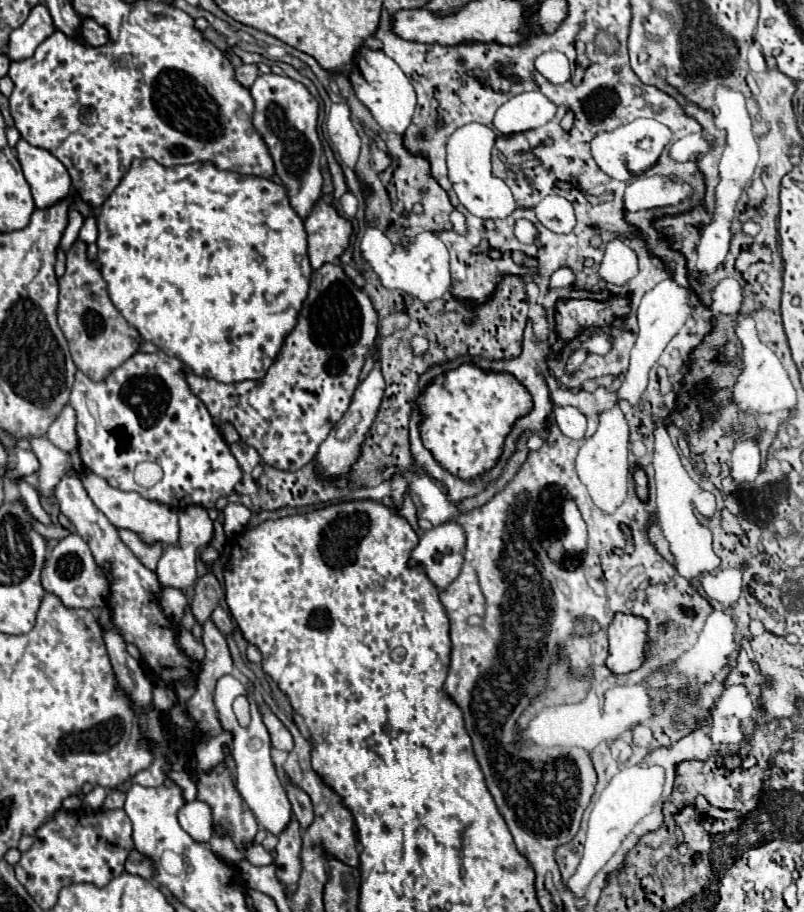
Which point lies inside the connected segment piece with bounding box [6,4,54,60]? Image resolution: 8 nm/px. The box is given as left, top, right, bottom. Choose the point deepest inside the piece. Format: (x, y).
(23, 41)

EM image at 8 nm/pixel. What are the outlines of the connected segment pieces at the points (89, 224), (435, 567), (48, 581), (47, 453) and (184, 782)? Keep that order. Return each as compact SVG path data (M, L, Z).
M86 218L86 220L84 220L84 226L82 226L82 230L80 230L80 238L82 238L86 244L96 242L96 238L98 238L96 218Z
M440 524L428 530L416 550L412 562L420 562L428 578L438 586L446 588L460 572L464 556L464 530L458 524Z
M70 534L66 538L62 538L46 556L46 564L42 566L42 586L46 592L58 596L62 600L62 604L66 604L66 608L94 608L94 606L104 606L104 596L108 596L108 564L104 568L98 568L92 552L88 548L88 544L78 536L78 534Z
M30 438L32 450L40 460L38 470L38 494L44 498L52 498L58 482L68 470L74 470L72 456L60 448L56 448L48 438Z
M170 772L168 778L172 780L172 784L178 784L178 788L182 788L182 796L186 796L188 802L196 800L196 786L194 786L194 780L190 778L190 774L186 774L186 772Z

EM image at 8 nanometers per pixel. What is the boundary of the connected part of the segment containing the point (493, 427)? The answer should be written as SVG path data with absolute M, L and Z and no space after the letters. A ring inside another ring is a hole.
M462 364L438 376L422 396L416 398L426 414L420 432L424 446L454 476L474 478L494 466L516 418L532 408L528 390L508 374L486 374L474 364Z

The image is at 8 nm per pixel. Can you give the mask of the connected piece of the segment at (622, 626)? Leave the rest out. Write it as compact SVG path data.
M616 614L608 626L608 668L616 674L636 670L644 660L644 634L646 622L630 614Z

